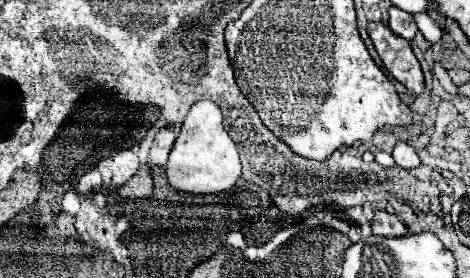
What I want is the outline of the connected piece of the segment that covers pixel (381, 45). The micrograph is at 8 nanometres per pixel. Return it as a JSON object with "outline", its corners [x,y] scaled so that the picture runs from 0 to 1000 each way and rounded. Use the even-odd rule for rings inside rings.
{"outline":[[[783,79],[783,122],[796,151],[804,201],[813,209],[821,252],[860,302],[872,331],[894,338],[902,324],[902,273],[894,252],[894,223],[885,216],[877,165],[868,144],[843,129],[813,79]]]}

